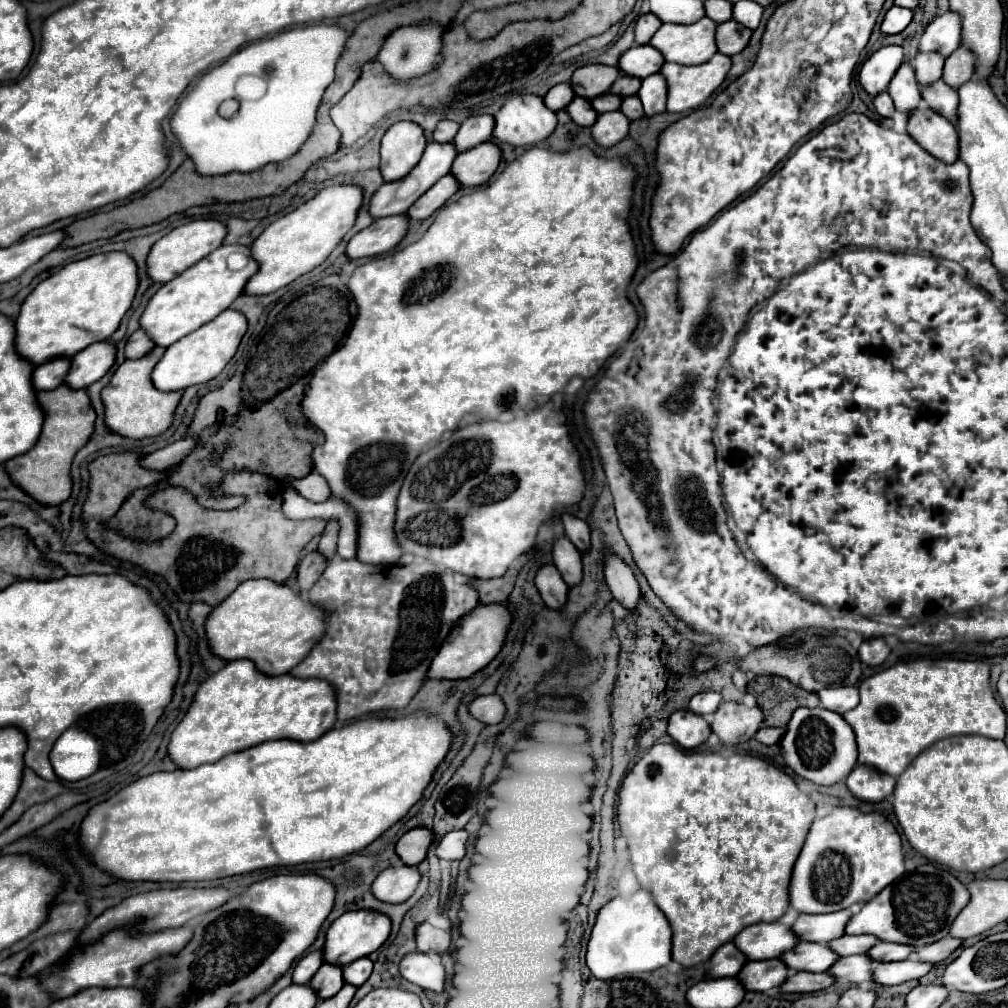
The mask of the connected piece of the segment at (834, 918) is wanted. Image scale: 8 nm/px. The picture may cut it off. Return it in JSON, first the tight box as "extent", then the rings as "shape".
{"extent":[792,909,852,943],"shape":[[[842,909],[826,915],[798,915],[792,929],[802,941],[830,943],[844,935],[846,923],[852,917],[852,909]]]}

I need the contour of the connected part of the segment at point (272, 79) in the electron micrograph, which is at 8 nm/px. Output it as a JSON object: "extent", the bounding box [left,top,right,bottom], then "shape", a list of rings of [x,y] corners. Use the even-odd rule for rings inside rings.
{"extent":[172,25,348,175],"shape":[[[336,25],[296,27],[286,33],[278,33],[274,37],[252,43],[230,55],[222,65],[208,71],[180,103],[178,111],[172,117],[172,131],[176,133],[186,155],[194,161],[200,175],[224,175],[226,171],[256,171],[266,163],[280,163],[282,159],[288,159],[288,155],[294,155],[294,151],[298,151],[298,147],[308,139],[314,127],[318,103],[326,87],[334,81],[334,65],[338,61],[338,55],[344,51],[346,37],[348,33]],[[246,75],[258,77],[268,83],[268,91],[260,99],[244,99],[238,93],[238,79]],[[226,99],[240,101],[238,113],[230,119],[218,115],[218,107]]]}

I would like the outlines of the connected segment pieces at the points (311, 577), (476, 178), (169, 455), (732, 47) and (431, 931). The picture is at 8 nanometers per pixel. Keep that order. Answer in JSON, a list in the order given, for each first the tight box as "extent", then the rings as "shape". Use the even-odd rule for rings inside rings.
[{"extent":[296,551,328,593],"shape":[[[320,551],[308,553],[300,561],[300,565],[298,565],[298,585],[296,585],[300,593],[308,593],[308,589],[318,581],[318,577],[322,575],[322,571],[328,567],[326,561],[328,559]]]},{"extent":[450,141,502,185],"shape":[[[484,141],[470,151],[460,153],[458,159],[454,159],[454,167],[450,169],[450,173],[460,181],[460,185],[482,185],[494,175],[500,159],[502,149],[492,141]]]},{"extent":[142,437,196,471],"shape":[[[184,437],[180,441],[174,441],[150,455],[146,455],[142,459],[142,465],[148,467],[148,469],[158,469],[158,471],[164,471],[164,469],[172,469],[176,467],[186,455],[190,455],[190,451],[194,451],[194,445],[196,441],[190,439],[190,437]]]},{"extent":[716,19,752,57],"shape":[[[730,19],[730,21],[722,23],[722,25],[718,25],[716,45],[718,45],[720,53],[732,57],[732,55],[740,53],[748,45],[750,37],[752,37],[752,29],[746,29],[738,21]]]},{"extent":[416,923,450,955],"shape":[[[422,923],[418,925],[418,931],[416,931],[416,945],[420,953],[444,955],[450,949],[450,935],[442,929],[432,927],[430,923]]]}]

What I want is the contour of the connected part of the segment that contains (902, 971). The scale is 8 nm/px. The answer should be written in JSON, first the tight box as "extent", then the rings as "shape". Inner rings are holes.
{"extent":[874,959,932,985],"shape":[[[906,959],[896,963],[880,961],[878,965],[874,965],[874,981],[880,985],[900,985],[904,981],[922,979],[932,967],[932,963],[918,959]]]}

